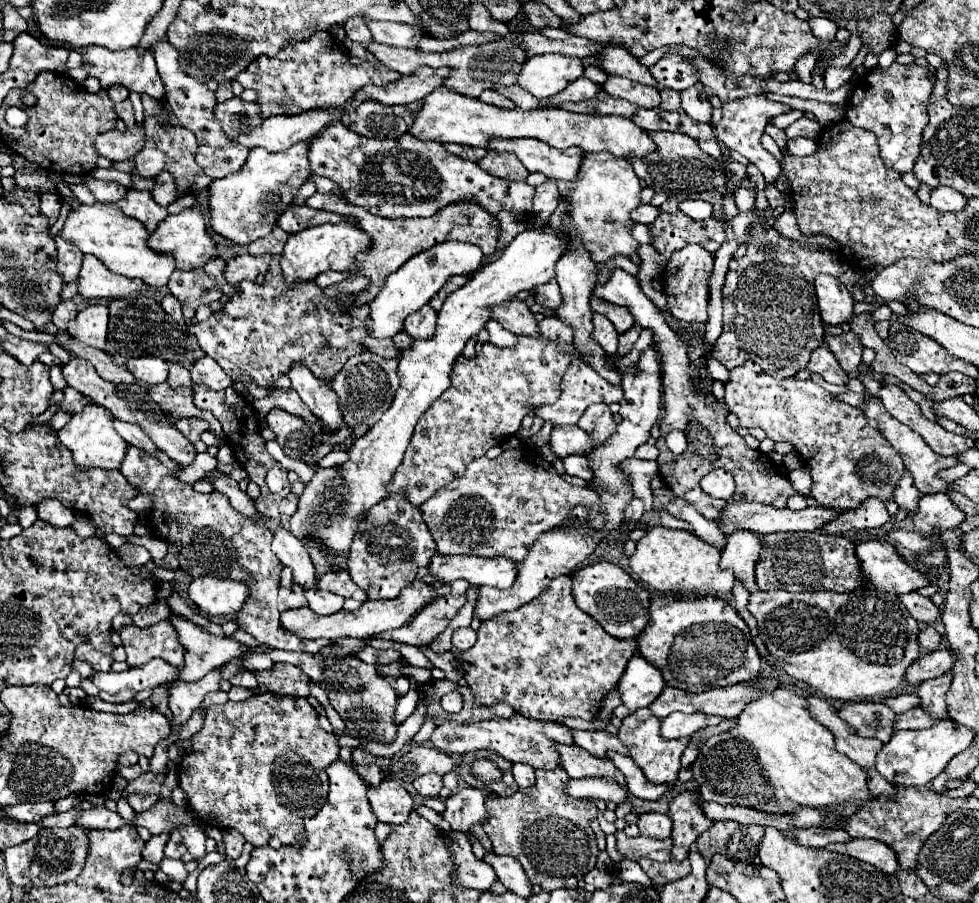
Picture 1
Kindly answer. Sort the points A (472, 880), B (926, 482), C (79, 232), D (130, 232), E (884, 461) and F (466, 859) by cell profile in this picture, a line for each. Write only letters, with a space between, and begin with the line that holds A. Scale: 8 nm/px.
A F
B
C D
E

